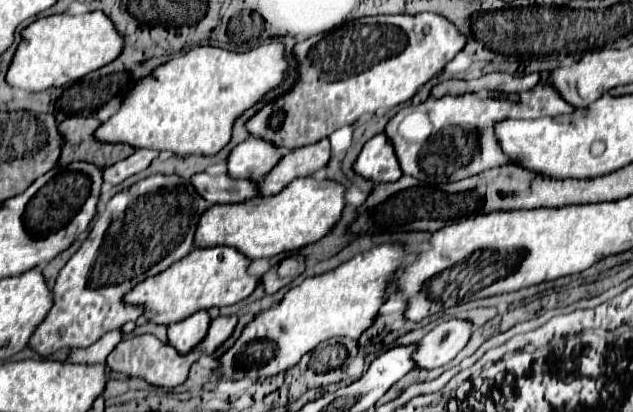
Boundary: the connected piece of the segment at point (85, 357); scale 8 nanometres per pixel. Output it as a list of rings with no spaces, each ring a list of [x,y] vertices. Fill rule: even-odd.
[[[110,331],[106,337],[100,337],[98,343],[90,345],[88,349],[72,349],[68,355],[70,363],[106,363],[108,353],[116,347],[120,341],[122,331]]]

